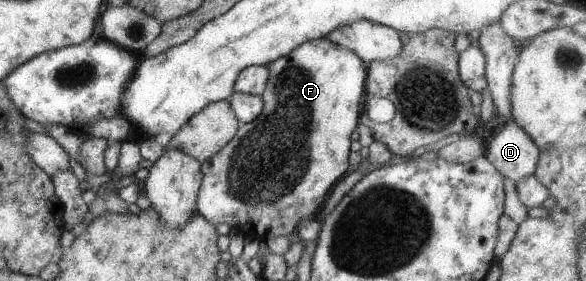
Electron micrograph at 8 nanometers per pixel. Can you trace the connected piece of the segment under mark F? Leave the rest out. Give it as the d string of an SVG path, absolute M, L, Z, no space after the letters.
M314 38L308 41L303 41L297 45L295 49L289 51L286 55L277 57L274 61L267 63L267 71L269 71L269 78L265 83L265 88L260 94L261 101L263 101L261 112L257 118L245 124L239 124L237 131L233 133L233 137L221 147L217 149L217 153L213 153L211 157L207 157L201 163L200 173L200 187L195 201L196 212L199 213L206 221L209 221L213 226L218 223L225 223L230 230L237 231L243 237L251 237L259 241L273 239L273 237L289 235L299 221L303 221L305 217L312 217L313 213L317 213L319 207L325 201L325 195L329 193L329 188L335 186L341 179L341 175L347 171L348 155L350 153L350 135L355 130L358 124L358 118L362 108L363 89L365 89L365 65L359 60L355 53L351 53L343 47L334 45L326 39Z

